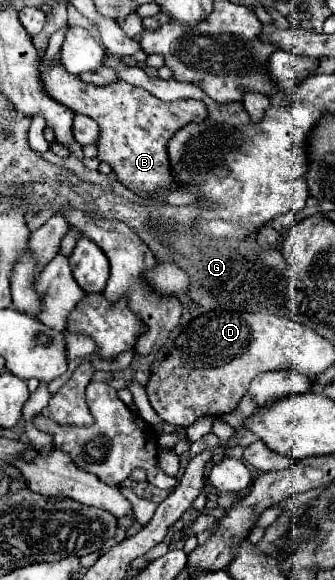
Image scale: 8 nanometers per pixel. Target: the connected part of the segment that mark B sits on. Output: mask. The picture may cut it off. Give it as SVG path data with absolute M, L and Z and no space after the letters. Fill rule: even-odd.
M58 58L50 66L50 72L44 72L42 66L42 80L46 90L54 100L68 106L76 114L84 114L94 118L100 128L98 146L98 160L108 162L128 190L136 192L142 198L154 198L158 190L174 190L178 182L170 172L166 144L168 140L186 124L196 122L202 124L208 118L208 110L200 100L174 100L162 102L144 88L136 88L124 80L116 80L112 84L94 86L84 84L78 76L68 74Z

